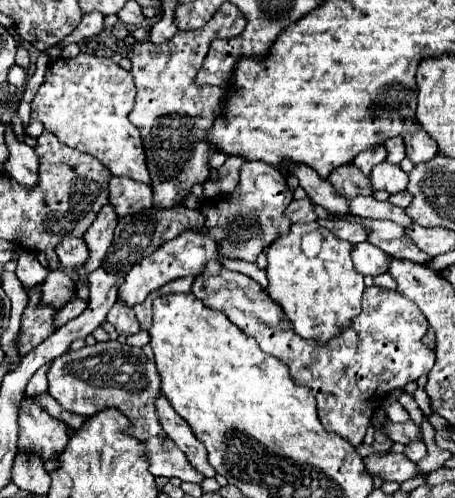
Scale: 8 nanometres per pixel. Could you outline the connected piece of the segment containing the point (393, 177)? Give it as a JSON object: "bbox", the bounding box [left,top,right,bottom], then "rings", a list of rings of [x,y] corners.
{"bbox":[370,163,408,193],"rings":[[[380,163],[370,173],[370,183],[374,191],[388,191],[388,193],[400,193],[408,185],[408,173],[404,173],[398,165],[392,163]]]}

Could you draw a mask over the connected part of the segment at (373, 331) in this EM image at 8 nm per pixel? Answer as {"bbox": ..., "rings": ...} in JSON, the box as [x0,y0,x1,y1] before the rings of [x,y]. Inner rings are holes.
{"bbox":[192,261,434,447],"rings":[[[210,261],[206,269],[196,275],[192,293],[204,301],[208,309],[226,313],[238,329],[258,341],[264,353],[288,365],[292,379],[312,389],[324,429],[342,435],[354,447],[362,443],[366,427],[370,425],[370,401],[382,401],[392,389],[418,381],[418,377],[428,375],[434,365],[434,351],[422,345],[428,321],[422,311],[398,291],[380,289],[376,285],[366,287],[362,295],[362,313],[356,317],[356,323],[352,323],[352,329],[344,331],[336,343],[328,343],[328,347],[304,343],[304,339],[288,327],[288,319],[280,315],[280,307],[276,307],[254,279],[228,271],[216,261]]]}

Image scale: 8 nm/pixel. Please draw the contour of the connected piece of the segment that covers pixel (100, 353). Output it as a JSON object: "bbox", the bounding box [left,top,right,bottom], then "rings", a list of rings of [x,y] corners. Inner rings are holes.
{"bbox":[46,339,164,441],"rings":[[[118,339],[96,343],[92,347],[82,347],[78,351],[66,351],[64,355],[52,359],[46,377],[48,393],[70,413],[88,417],[96,411],[118,407],[132,421],[128,433],[136,439],[146,441],[150,437],[164,435],[164,429],[154,409],[154,399],[160,395],[160,375],[154,361],[148,361],[140,347],[138,357],[134,353],[134,347],[130,347],[128,353],[128,345]]]}

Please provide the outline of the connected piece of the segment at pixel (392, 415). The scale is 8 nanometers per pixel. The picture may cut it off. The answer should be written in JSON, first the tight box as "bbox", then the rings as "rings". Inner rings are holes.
{"bbox":[386,403,410,423],"rings":[[[392,403],[386,411],[388,411],[388,419],[394,421],[394,423],[400,423],[400,421],[408,421],[410,419],[408,413],[406,413],[406,409],[400,403]]]}

